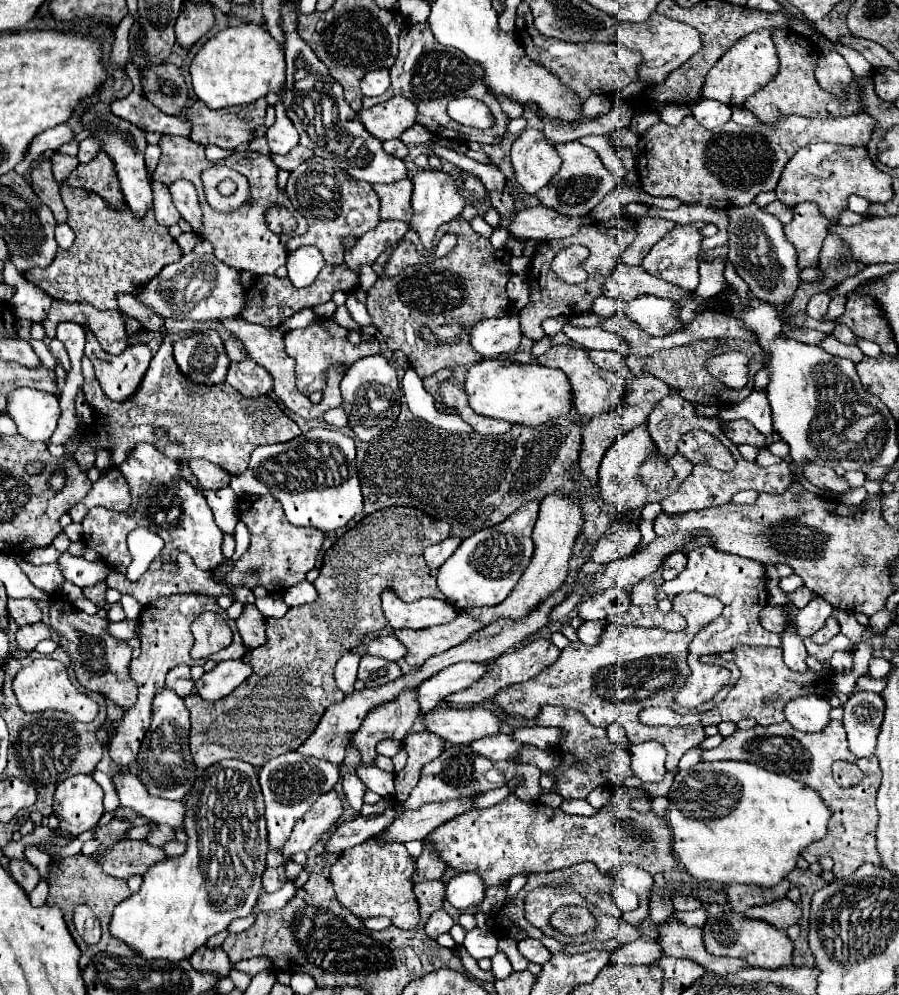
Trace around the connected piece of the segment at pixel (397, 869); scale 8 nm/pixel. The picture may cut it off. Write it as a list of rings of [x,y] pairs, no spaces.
[[[367,840],[355,848],[345,850],[331,866],[331,882],[335,886],[337,900],[359,918],[387,916],[397,928],[415,928],[419,922],[417,900],[413,894],[411,876],[415,862],[403,844],[377,844]]]

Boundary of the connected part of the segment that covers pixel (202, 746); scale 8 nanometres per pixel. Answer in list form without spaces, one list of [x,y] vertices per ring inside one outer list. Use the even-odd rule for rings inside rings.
[[[389,506],[379,512],[367,514],[361,522],[349,528],[323,556],[319,578],[313,582],[319,600],[289,608],[279,620],[267,618],[265,632],[267,642],[247,652],[247,662],[253,664],[253,674],[239,684],[229,696],[213,704],[203,704],[201,696],[191,694],[185,698],[185,706],[191,712],[191,754],[199,768],[207,768],[223,758],[237,758],[261,768],[271,758],[297,750],[315,730],[327,706],[343,700],[343,692],[333,678],[335,662],[349,650],[357,648],[365,634],[381,630],[387,620],[381,610],[381,592],[393,588],[403,602],[413,602],[425,596],[441,598],[435,578],[429,576],[423,550],[431,544],[445,540],[451,534],[451,526],[445,520],[429,516],[425,510],[413,506]]]

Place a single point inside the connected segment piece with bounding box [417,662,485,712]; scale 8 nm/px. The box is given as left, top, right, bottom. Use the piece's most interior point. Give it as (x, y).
(429, 695)

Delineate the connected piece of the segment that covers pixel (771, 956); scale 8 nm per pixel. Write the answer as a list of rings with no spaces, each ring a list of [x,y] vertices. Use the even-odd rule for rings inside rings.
[[[721,912],[721,914],[709,916],[703,926],[703,942],[709,954],[741,958],[753,968],[779,970],[779,968],[791,966],[791,960],[793,960],[793,942],[787,936],[787,932],[771,926],[769,922],[753,920],[737,912]]]

